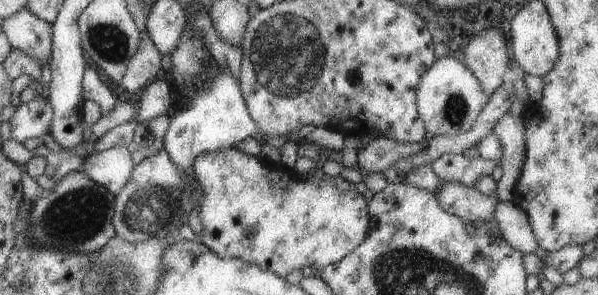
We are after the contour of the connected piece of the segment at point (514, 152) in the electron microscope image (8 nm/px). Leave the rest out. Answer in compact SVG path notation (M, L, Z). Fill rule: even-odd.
M510 110L505 112L493 126L492 134L499 138L503 150L500 162L503 175L497 183L497 197L500 201L516 201L515 186L526 154L524 116L514 116Z

